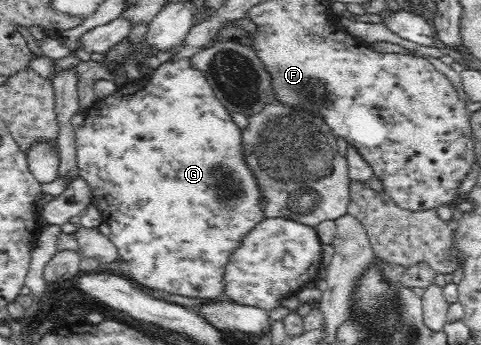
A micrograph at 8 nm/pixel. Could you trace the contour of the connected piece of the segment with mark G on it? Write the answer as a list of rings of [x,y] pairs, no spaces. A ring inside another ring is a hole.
[[[179,50],[164,58],[158,64],[152,64],[142,78],[126,80],[118,86],[116,92],[104,98],[98,98],[93,106],[83,112],[84,120],[74,129],[72,150],[74,150],[74,172],[90,191],[90,202],[101,217],[101,224],[108,230],[108,238],[116,247],[124,276],[150,289],[158,288],[178,296],[192,296],[213,299],[224,292],[223,274],[232,251],[238,248],[246,233],[255,226],[256,221],[266,216],[260,203],[260,189],[255,173],[244,158],[241,129],[233,121],[229,110],[214,96],[210,84],[206,81],[196,63]]]

